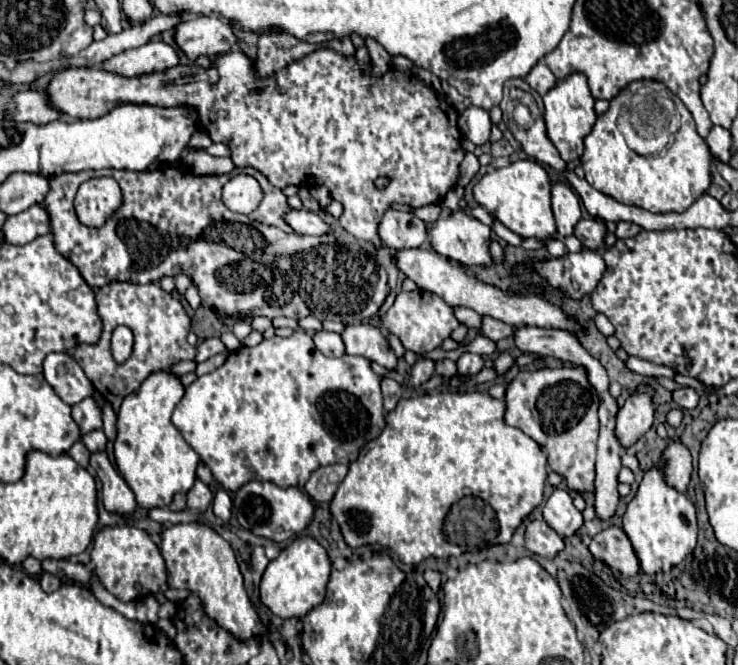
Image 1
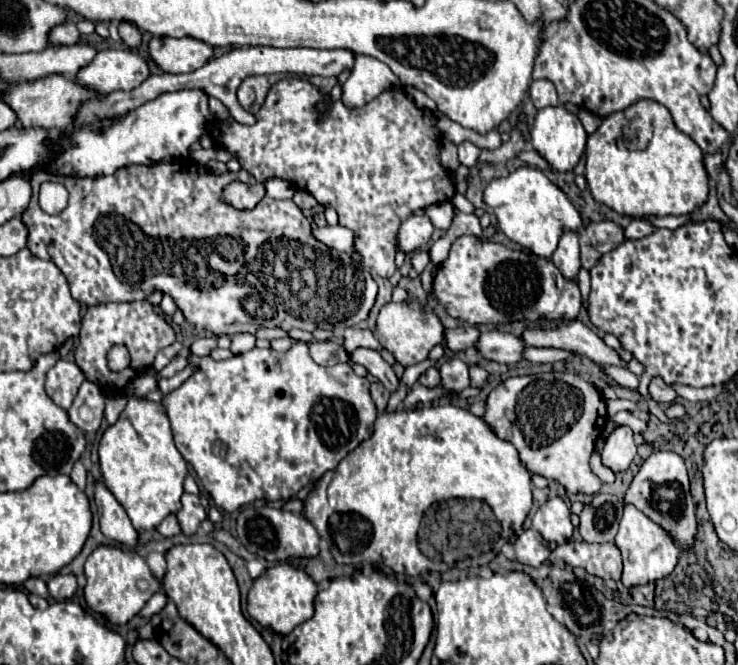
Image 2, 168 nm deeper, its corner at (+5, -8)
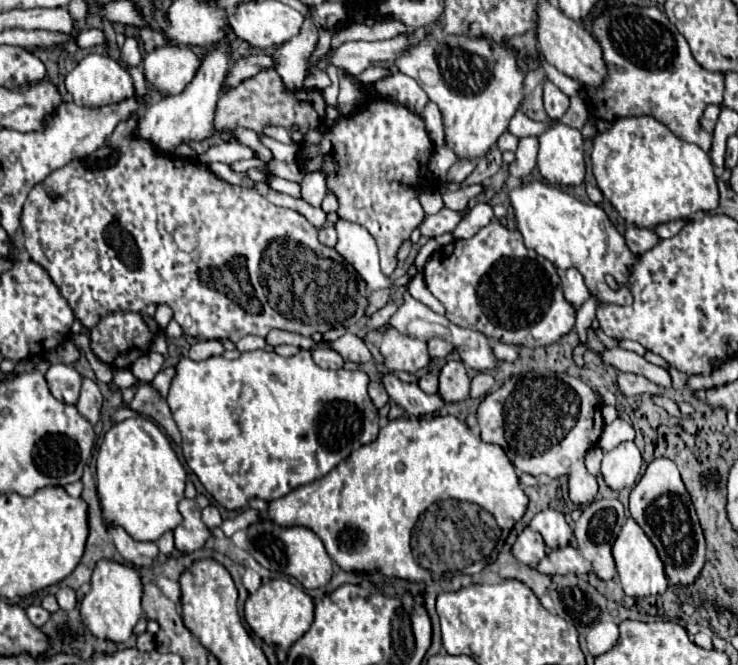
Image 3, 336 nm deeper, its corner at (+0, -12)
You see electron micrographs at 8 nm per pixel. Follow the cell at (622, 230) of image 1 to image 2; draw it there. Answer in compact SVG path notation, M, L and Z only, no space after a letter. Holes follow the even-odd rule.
M634 218L626 228L624 228L624 236L626 238L644 238L648 234L652 234L656 228L644 220L644 218Z

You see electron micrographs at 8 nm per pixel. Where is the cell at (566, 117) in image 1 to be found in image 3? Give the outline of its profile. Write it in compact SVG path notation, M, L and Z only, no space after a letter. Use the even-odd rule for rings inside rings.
M555 122L539 136L537 166L549 184L581 184L585 178L581 132L567 124Z

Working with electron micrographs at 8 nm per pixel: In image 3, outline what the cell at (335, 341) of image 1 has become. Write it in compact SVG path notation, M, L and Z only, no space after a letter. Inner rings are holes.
M319 344L319 346L313 348L311 352L313 352L315 364L321 366L321 368L331 368L331 370L335 370L335 368L343 368L343 364L345 364L345 360L341 358L341 354L335 352L329 344Z

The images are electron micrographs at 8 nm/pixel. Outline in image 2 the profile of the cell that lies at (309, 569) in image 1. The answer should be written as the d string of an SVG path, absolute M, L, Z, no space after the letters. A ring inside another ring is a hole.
M278 564L274 568L268 568L260 578L254 580L250 592L248 592L248 614L262 626L270 628L276 634L290 634L296 626L310 620L314 614L314 596L316 596L316 584L310 576L306 576L302 570L294 568L292 564Z

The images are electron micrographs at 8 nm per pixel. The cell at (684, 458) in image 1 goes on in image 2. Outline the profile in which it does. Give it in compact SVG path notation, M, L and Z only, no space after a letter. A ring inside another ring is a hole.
M660 450L660 452L650 454L640 466L632 484L628 486L624 502L636 506L652 522L660 524L676 540L676 544L680 544L682 550L692 548L692 540L696 538L698 522L696 522L694 502L692 502L690 488L688 488L688 472L686 472L684 460L676 452Z

